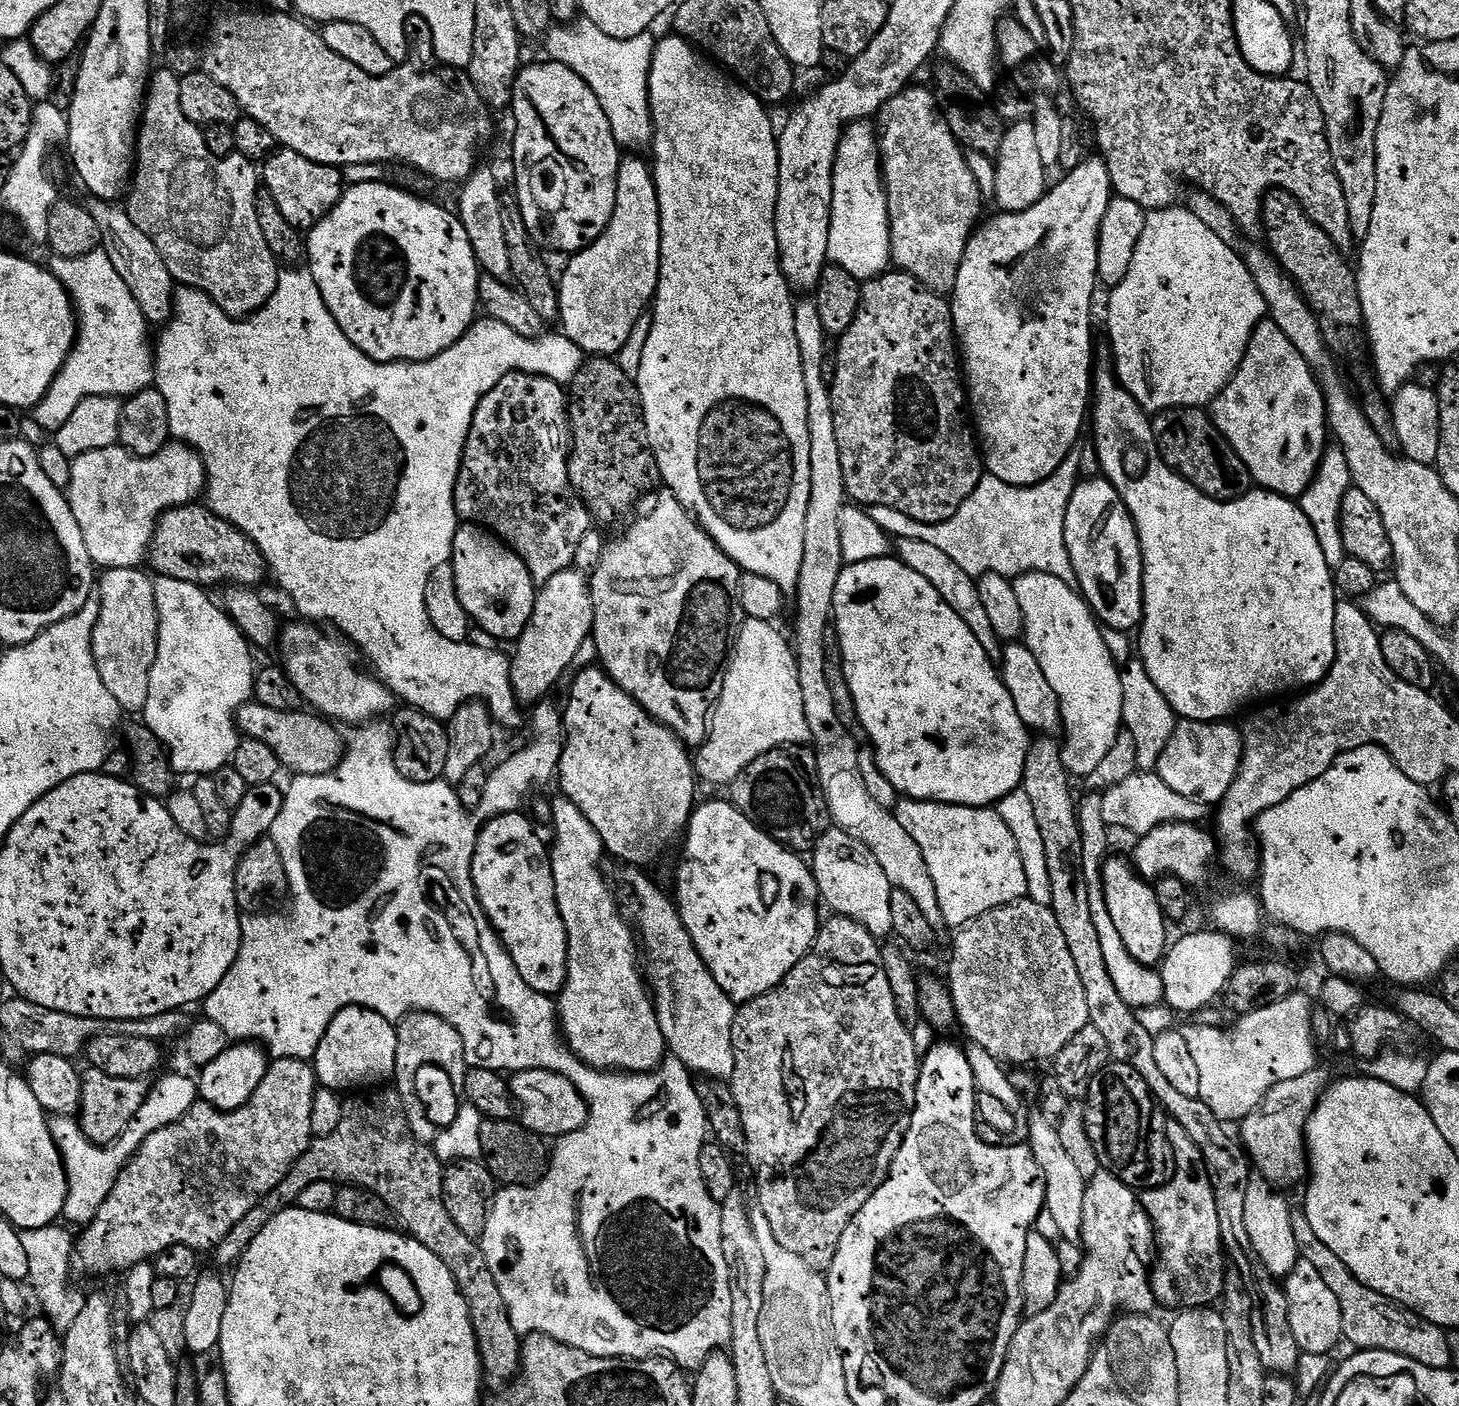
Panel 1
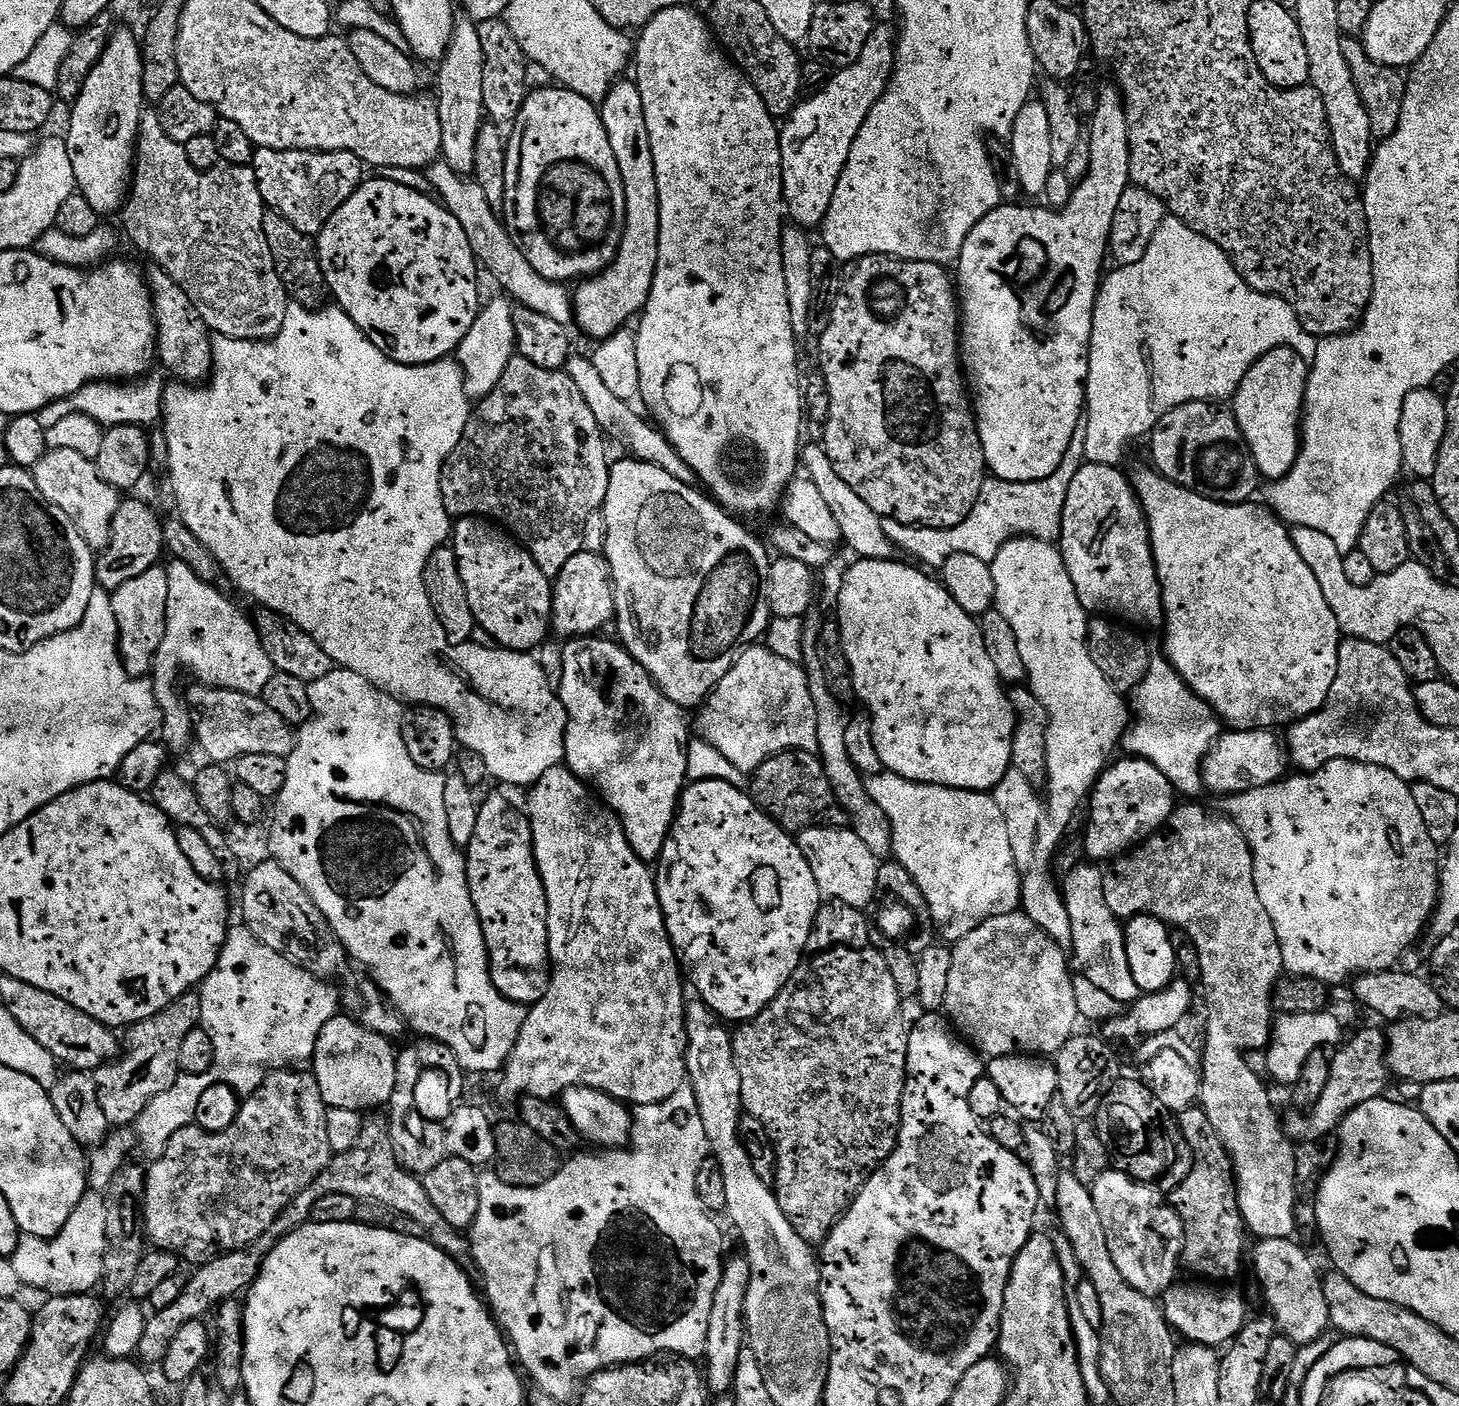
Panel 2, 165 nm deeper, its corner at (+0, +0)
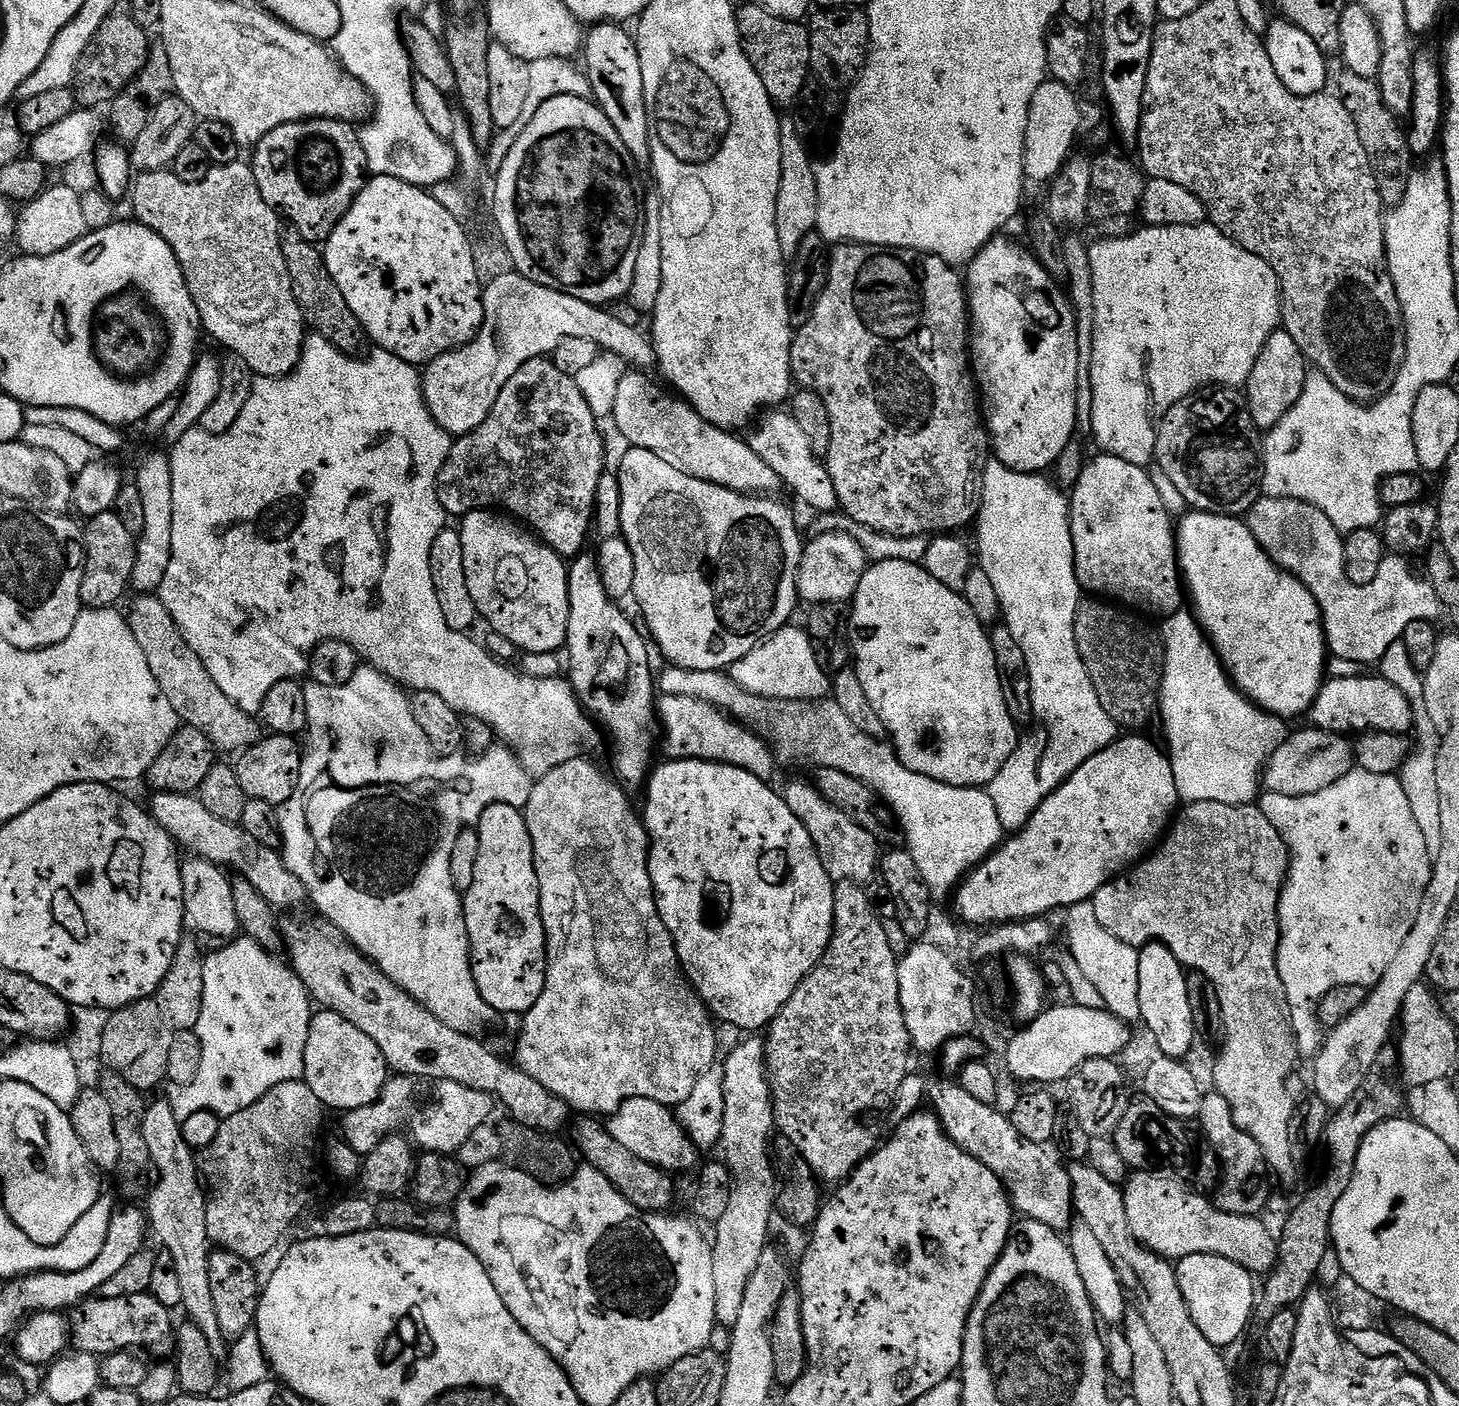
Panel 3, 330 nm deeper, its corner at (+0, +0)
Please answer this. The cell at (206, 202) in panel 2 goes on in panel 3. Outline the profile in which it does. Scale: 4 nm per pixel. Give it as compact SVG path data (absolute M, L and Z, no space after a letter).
M251 163L213 166L202 182L184 184L171 170L142 172L130 188L132 212L137 221L158 234L174 250L186 278L190 298L198 306L203 331L229 348L253 377L280 379L298 366L306 339L304 315L294 298L292 279L282 254L281 217L262 198Z

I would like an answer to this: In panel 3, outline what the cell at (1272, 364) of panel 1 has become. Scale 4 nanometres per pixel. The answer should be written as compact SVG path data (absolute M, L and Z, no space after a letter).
M1278 330L1270 334L1266 346L1262 346L1262 354L1258 354L1258 362L1254 362L1254 370L1246 385L1248 409L1257 429L1267 430L1282 422L1284 415L1298 402L1309 371L1310 365L1302 350L1298 350L1298 342L1294 342L1288 332Z

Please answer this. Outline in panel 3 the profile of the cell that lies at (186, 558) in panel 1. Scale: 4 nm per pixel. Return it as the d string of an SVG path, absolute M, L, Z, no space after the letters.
M114 510L91 517L87 524L82 534L85 559L79 595L81 605L87 608L110 608L117 605L117 601L129 591L136 557L136 538L123 526Z

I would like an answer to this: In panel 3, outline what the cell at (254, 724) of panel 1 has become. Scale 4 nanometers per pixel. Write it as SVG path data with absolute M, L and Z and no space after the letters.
M140 594L135 599L132 609L127 609L126 612L128 625L134 638L138 638L138 646L142 646L142 654L146 654L150 674L154 674L158 686L162 686L162 694L166 694L170 706L174 706L174 714L178 714L181 725L202 730L202 734L210 738L220 754L239 754L246 748L254 747L262 736L257 717L230 702L230 698L226 698L226 694L218 690L218 682L210 678L208 669L202 666L200 655L190 650L189 644L184 641L182 630L178 630L170 610L166 610L159 595Z

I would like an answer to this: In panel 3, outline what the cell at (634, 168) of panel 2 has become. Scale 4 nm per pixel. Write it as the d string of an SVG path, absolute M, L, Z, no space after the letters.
M605 22L587 29L583 37L582 57L583 71L592 87L595 103L610 118L614 130L618 130L618 138L626 146L633 161L640 166L652 163L650 146L648 145L648 115L642 90L642 62L636 49L636 42L631 31L616 22Z

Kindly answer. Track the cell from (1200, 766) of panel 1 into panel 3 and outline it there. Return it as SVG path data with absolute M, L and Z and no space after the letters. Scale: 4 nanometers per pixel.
M1307 726L1301 732L1293 731L1274 750L1264 765L1262 788L1264 792L1286 794L1286 798L1298 798L1306 794L1318 794L1326 786L1334 786L1354 768L1354 748L1343 735L1327 732L1315 726Z

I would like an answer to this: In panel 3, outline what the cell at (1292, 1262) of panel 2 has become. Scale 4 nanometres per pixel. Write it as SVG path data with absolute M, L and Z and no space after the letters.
M1140 1170L1135 1174L1129 1175L1126 1181L1126 1187L1123 1189L1124 1193L1124 1205L1126 1206L1126 1214L1128 1215L1128 1225L1132 1227L1132 1234L1144 1245L1145 1248L1150 1249L1152 1252L1156 1252L1159 1256L1165 1258L1171 1258L1173 1261L1181 1260L1183 1256L1189 1256L1190 1254L1198 1254L1202 1249L1209 1252L1216 1253L1217 1256L1222 1258L1230 1258L1230 1262L1238 1262L1238 1266L1242 1266L1245 1270L1253 1274L1271 1273L1272 1269L1276 1267L1276 1261L1278 1259L1278 1240L1266 1225L1263 1224L1263 1219L1260 1216L1239 1216L1238 1214L1226 1214L1221 1208L1217 1208L1215 1203L1211 1199L1208 1200L1204 1196L1199 1196L1196 1192L1187 1192L1174 1177L1168 1176L1172 1174L1165 1174L1160 1170Z

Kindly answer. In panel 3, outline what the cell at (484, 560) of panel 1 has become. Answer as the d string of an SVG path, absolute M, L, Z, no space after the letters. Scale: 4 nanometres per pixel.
M485 510L482 512L469 512L467 516L459 521L458 531L462 538L462 562L466 566L466 586L470 586L470 598L474 598L474 606L479 619L484 620L489 629L514 642L514 646L524 654L537 656L547 652L559 653L568 642L568 623L570 622L570 594L568 593L568 570L569 565L565 557L559 556L548 544L537 538L527 527L521 526L515 519L501 514L496 510Z

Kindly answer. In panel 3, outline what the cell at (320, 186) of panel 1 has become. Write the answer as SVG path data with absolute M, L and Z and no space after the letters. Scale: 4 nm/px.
M299 120L286 126L278 126L278 130L270 130L266 138L262 138L254 146L256 152L250 157L252 173L258 182L258 190L262 190L262 198L304 240L313 242L327 241L328 235L336 228L336 223L350 210L350 206L358 198L358 194L369 175L366 162L366 150L362 150L359 131L343 120Z

